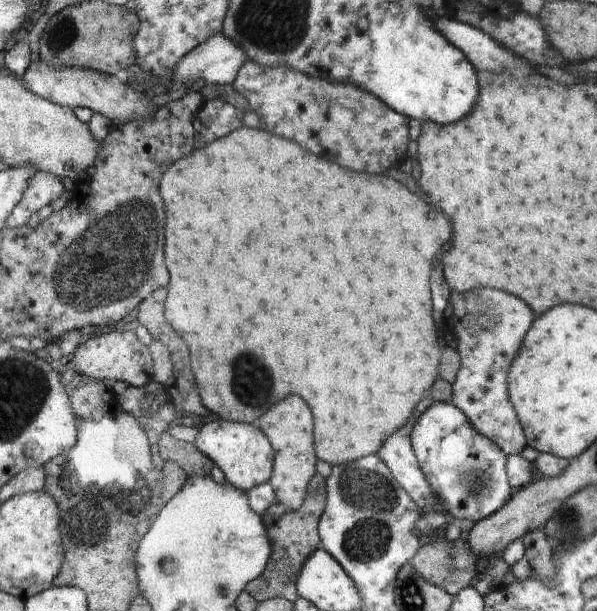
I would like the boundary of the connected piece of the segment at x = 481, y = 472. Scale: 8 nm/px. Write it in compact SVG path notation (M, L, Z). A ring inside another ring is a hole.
M433 404L414 425L412 433L415 455L422 471L431 485L433 493L440 500L443 512L456 519L469 519L475 523L499 511L511 498L512 487L507 477L506 453L502 452L489 438L472 425L454 404Z

